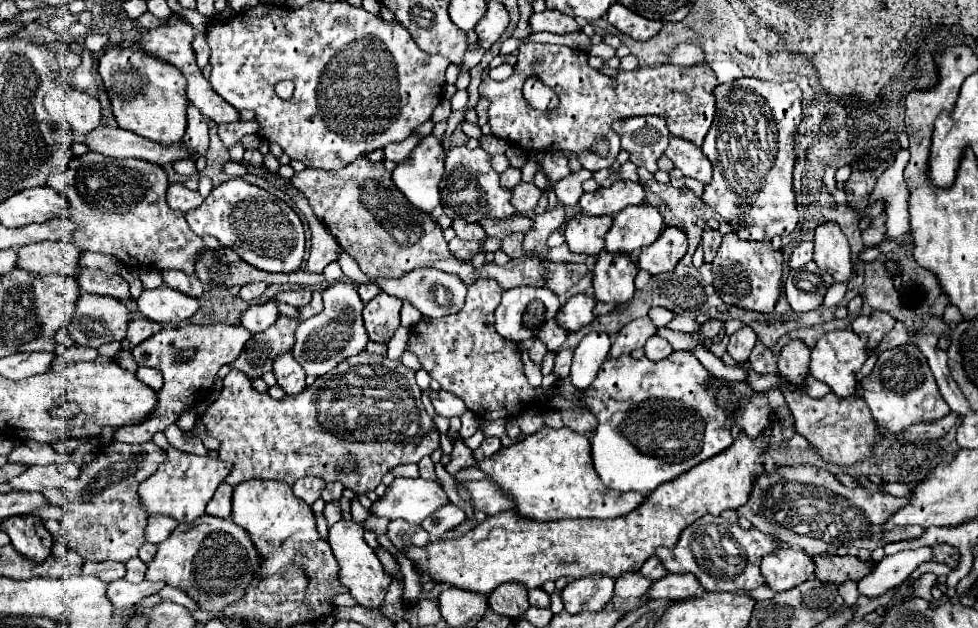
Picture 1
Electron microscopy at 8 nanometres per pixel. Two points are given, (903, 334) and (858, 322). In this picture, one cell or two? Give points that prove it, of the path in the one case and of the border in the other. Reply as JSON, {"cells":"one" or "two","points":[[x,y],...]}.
{"cells":"two","points":[[875,351],[876,348],[881,344],[881,341],[887,336],[887,333],[891,332],[891,329],[893,329],[893,327],[895,326],[896,321]]}

